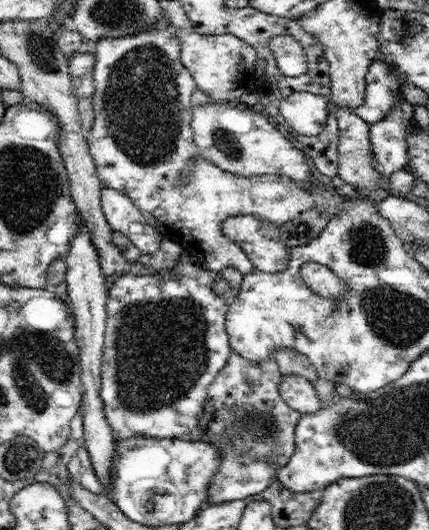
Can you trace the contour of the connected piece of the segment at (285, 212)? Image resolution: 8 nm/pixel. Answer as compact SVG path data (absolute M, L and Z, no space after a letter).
M166 16L164 22L158 23L160 26L156 24L152 30L142 30L134 36L97 41L94 52L94 92L91 96L95 117L91 129L86 133L87 145L102 186L126 194L163 238L178 242L184 250L196 255L201 266L217 276L214 292L224 296L230 288L225 279L219 278L219 271L232 267L244 276L250 274L254 267L242 247L224 235L222 222L238 215L254 215L279 227L310 207L322 209L330 218L337 215L337 208L342 201L348 200L348 196L336 194L329 185L322 184L318 188L300 186L284 174L260 174L248 178L238 176L202 157L202 151L194 143L191 129L193 106L190 96L197 89L197 84L182 65L181 44L174 25Z

